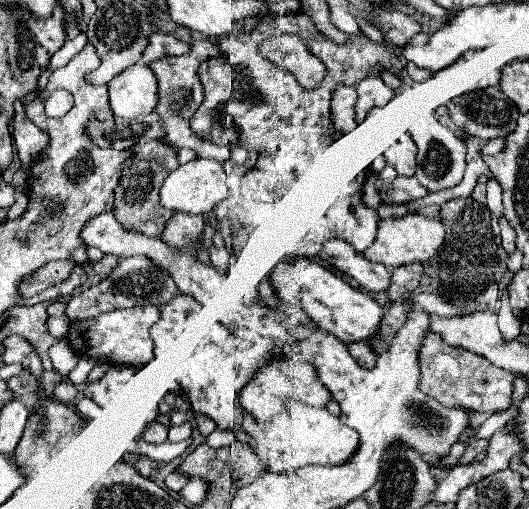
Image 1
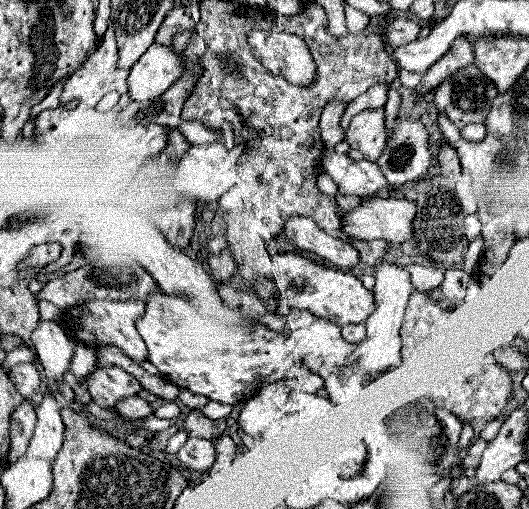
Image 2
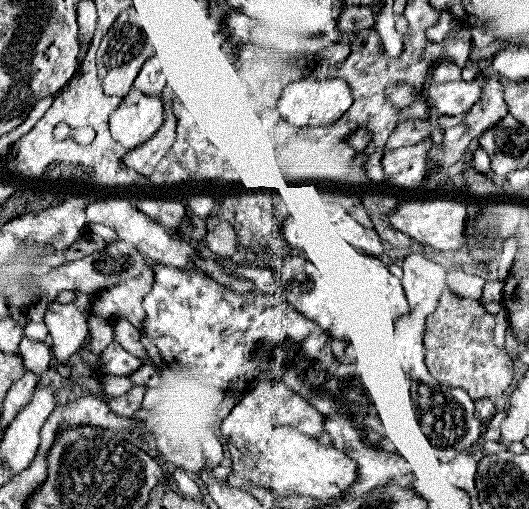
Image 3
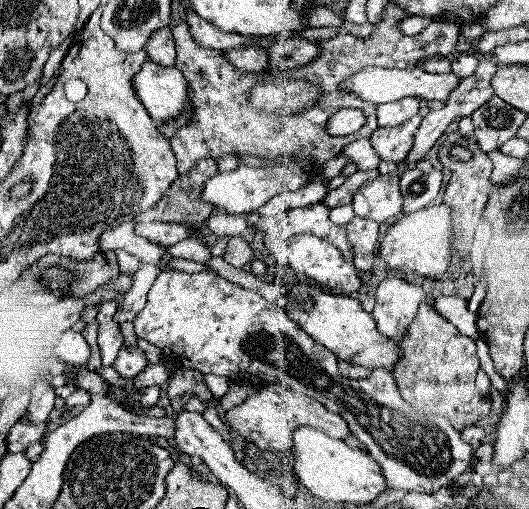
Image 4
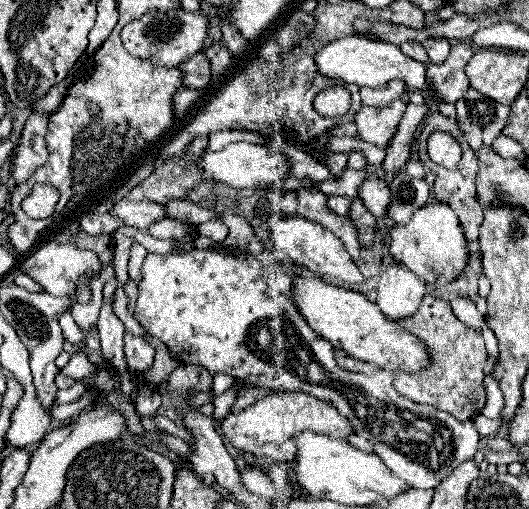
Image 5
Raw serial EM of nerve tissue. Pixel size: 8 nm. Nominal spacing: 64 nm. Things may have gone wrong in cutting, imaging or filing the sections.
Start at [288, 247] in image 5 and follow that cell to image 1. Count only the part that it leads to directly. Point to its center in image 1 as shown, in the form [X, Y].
[371, 277]

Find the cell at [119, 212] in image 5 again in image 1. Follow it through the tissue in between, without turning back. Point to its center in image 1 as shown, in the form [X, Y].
[182, 228]

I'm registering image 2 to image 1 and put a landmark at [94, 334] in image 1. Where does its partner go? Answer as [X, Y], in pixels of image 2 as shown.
[80, 323]

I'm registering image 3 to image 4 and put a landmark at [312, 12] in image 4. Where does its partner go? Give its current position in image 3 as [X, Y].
[352, 12]

